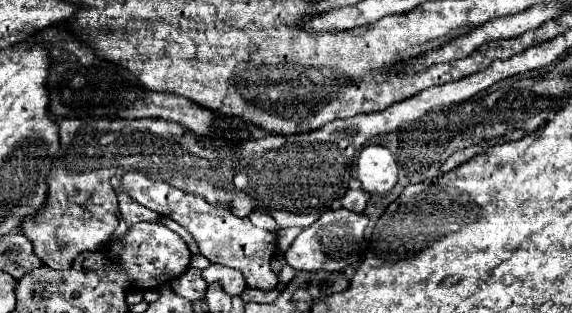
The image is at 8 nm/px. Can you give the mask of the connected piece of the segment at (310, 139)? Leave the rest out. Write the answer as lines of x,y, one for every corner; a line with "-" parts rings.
531,47
525,51
525,61
523,53
505,61
493,61
479,73
429,87
379,113
337,119
317,131
299,135
265,135
263,139
241,141
223,149
203,145
203,141
191,131
185,131
185,127
163,119
61,119
61,145
47,177
47,207
37,215
25,217
21,231
33,243
33,251
39,259
53,269
69,269
75,255
98,250
110,240
119,223
117,195
109,179
115,173
123,173
119,165
137,165
133,157
145,157
151,179
173,183
183,191
205,197
209,203
229,205
237,217
247,217
251,211
265,211
273,215
283,229
305,229
317,221
323,211
333,209
333,203
345,195
351,177
347,167
353,161
353,153
357,153
367,139
395,131
403,123
411,123
437,107
459,105
505,77
547,67
555,59
551,47
541,51
539,57
535,57
535,47

